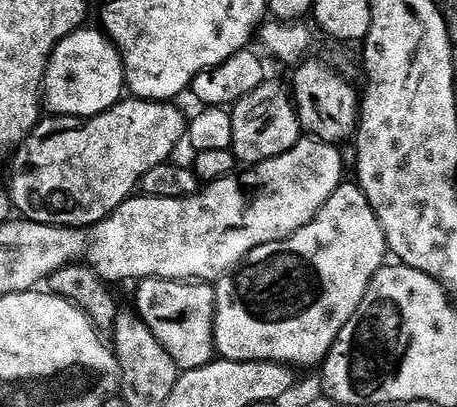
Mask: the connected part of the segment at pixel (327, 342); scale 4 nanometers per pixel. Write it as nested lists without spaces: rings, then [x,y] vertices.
[[[342,182],[307,225],[287,239],[259,245],[231,273],[216,280],[213,312],[216,354],[222,360],[231,362],[324,364],[325,356],[339,337],[341,326],[351,321],[367,293],[370,281],[386,262],[385,255],[385,234],[379,225],[379,217],[356,182]]]

